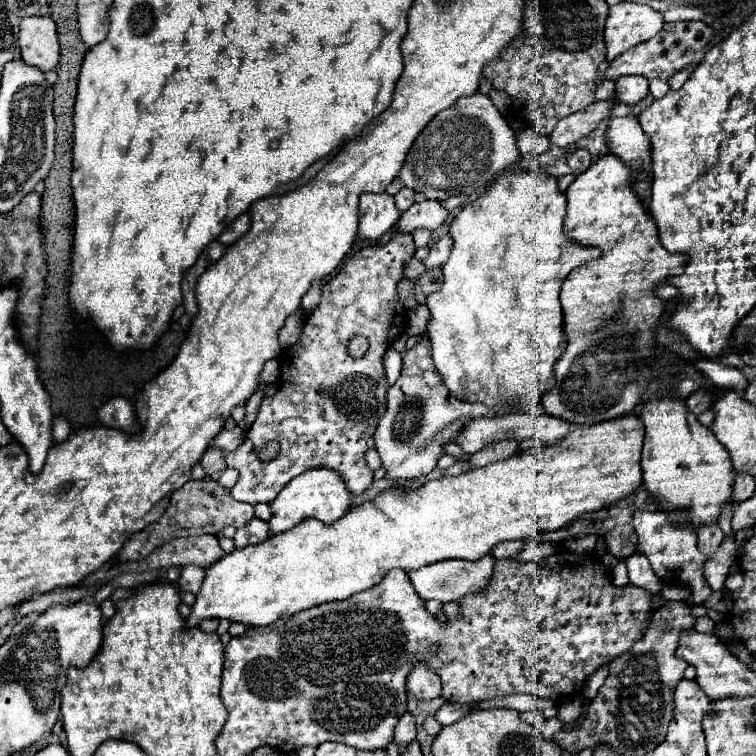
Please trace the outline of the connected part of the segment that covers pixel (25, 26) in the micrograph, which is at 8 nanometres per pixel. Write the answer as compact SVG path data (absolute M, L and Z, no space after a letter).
M25 17L21 21L19 47L23 61L49 71L59 61L59 39L51 17Z

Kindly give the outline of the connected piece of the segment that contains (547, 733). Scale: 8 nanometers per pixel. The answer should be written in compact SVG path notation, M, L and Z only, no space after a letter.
M553 717L553 719L545 719L543 723L539 723L539 725L537 725L537 729L543 733L543 737L553 739L553 735L555 735L557 731L561 731L561 729L563 729L563 723L561 723L557 717Z

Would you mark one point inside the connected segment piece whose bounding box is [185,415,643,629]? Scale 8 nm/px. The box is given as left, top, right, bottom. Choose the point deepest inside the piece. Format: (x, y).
(539, 490)

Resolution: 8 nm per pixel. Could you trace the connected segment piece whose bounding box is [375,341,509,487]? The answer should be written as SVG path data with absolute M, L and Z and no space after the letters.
M419 341L403 357L403 371L395 385L387 391L387 413L381 417L375 431L375 449L381 457L381 465L387 471L385 477L395 481L393 487L405 487L407 481L415 481L431 473L443 455L443 443L453 441L463 425L475 417L493 417L509 413L507 409L491 409L483 403L469 403L449 395L441 375L431 359L431 343Z

